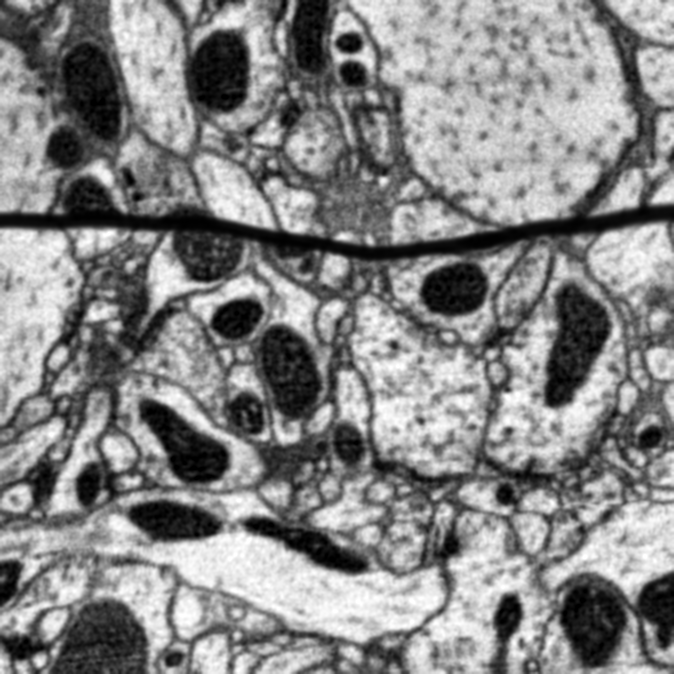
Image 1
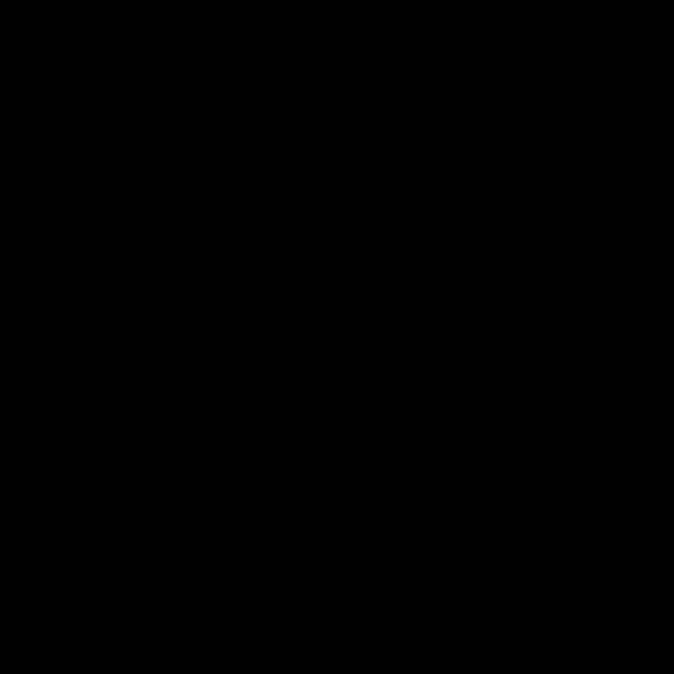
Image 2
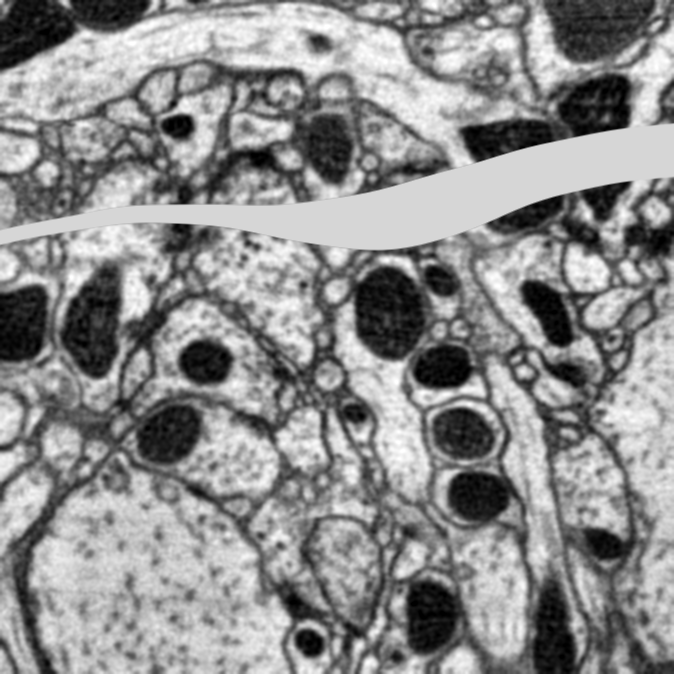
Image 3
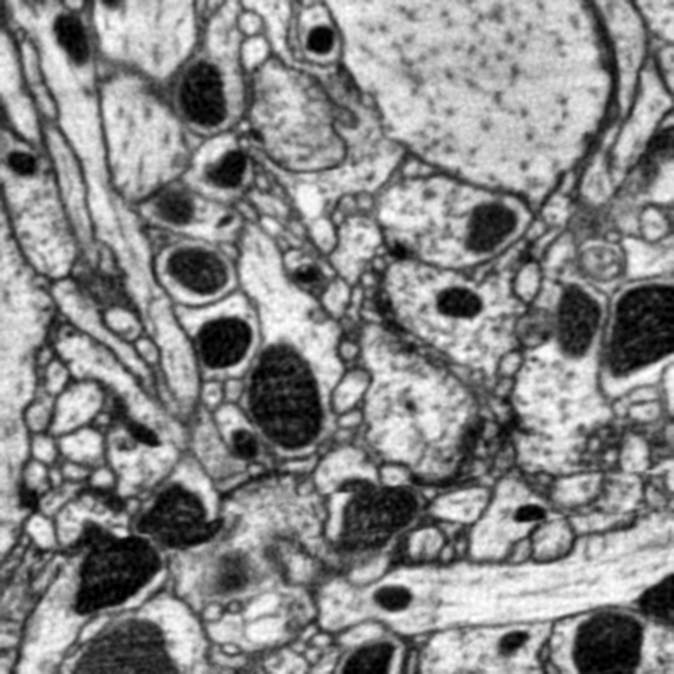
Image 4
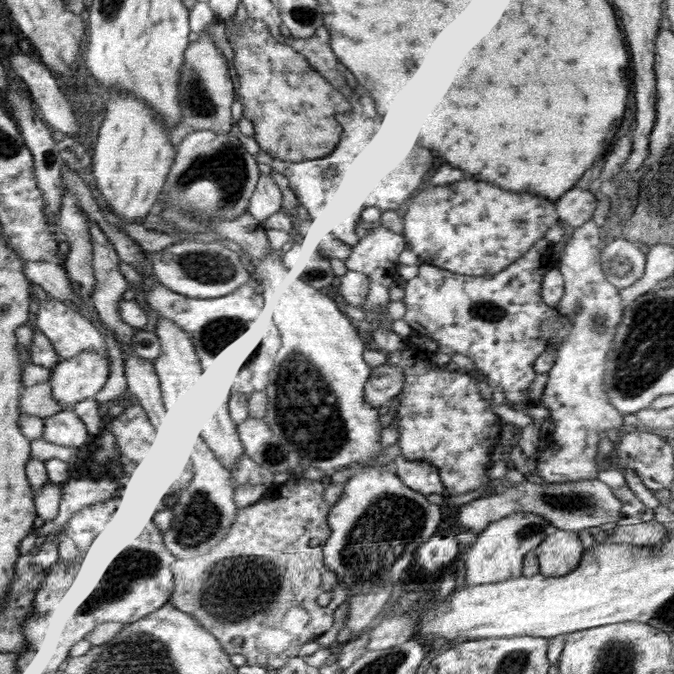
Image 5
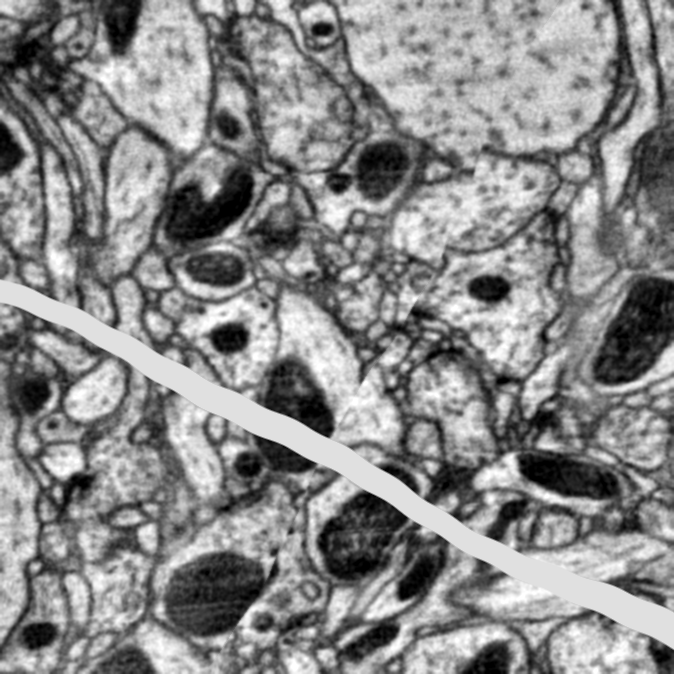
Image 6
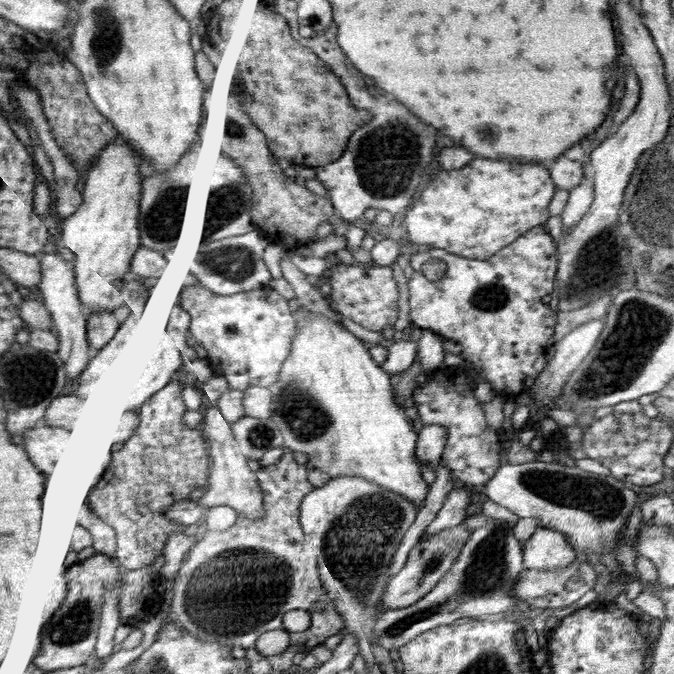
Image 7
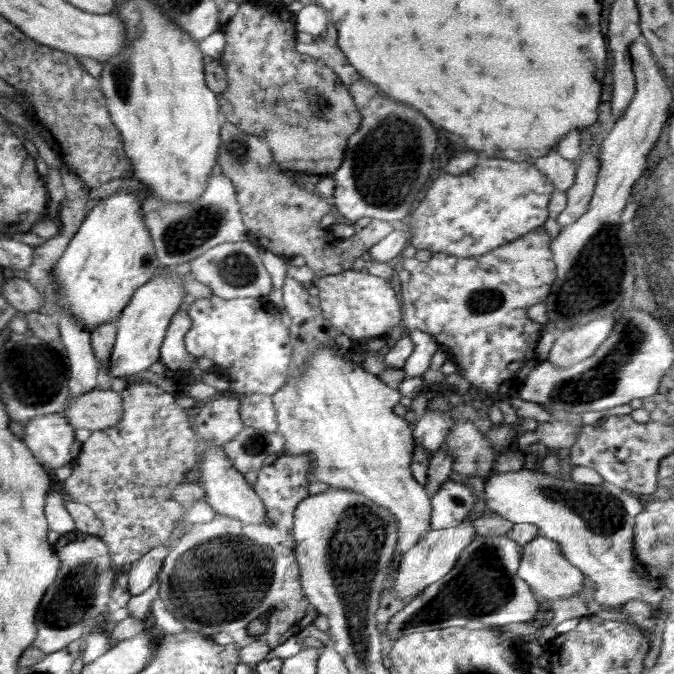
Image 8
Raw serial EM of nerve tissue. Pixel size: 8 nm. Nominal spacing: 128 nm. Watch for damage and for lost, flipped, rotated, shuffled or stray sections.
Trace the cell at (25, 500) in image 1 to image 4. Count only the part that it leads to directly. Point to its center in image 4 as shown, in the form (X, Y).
(43, 531)

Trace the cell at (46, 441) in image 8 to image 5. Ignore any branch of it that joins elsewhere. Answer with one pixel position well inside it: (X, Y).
(65, 429)

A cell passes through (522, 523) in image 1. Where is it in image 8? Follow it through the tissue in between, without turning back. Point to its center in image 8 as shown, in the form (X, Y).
(543, 566)

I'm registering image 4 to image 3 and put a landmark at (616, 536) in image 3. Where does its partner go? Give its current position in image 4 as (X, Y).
(30, 179)

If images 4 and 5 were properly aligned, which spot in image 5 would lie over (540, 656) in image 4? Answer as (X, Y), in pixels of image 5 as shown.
(549, 669)

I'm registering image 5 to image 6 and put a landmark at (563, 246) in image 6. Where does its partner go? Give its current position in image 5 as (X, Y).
(563, 272)

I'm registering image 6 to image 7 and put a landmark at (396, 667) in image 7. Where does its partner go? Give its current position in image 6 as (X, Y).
(392, 667)

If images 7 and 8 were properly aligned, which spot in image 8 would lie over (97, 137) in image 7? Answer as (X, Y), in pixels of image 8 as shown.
(113, 150)

